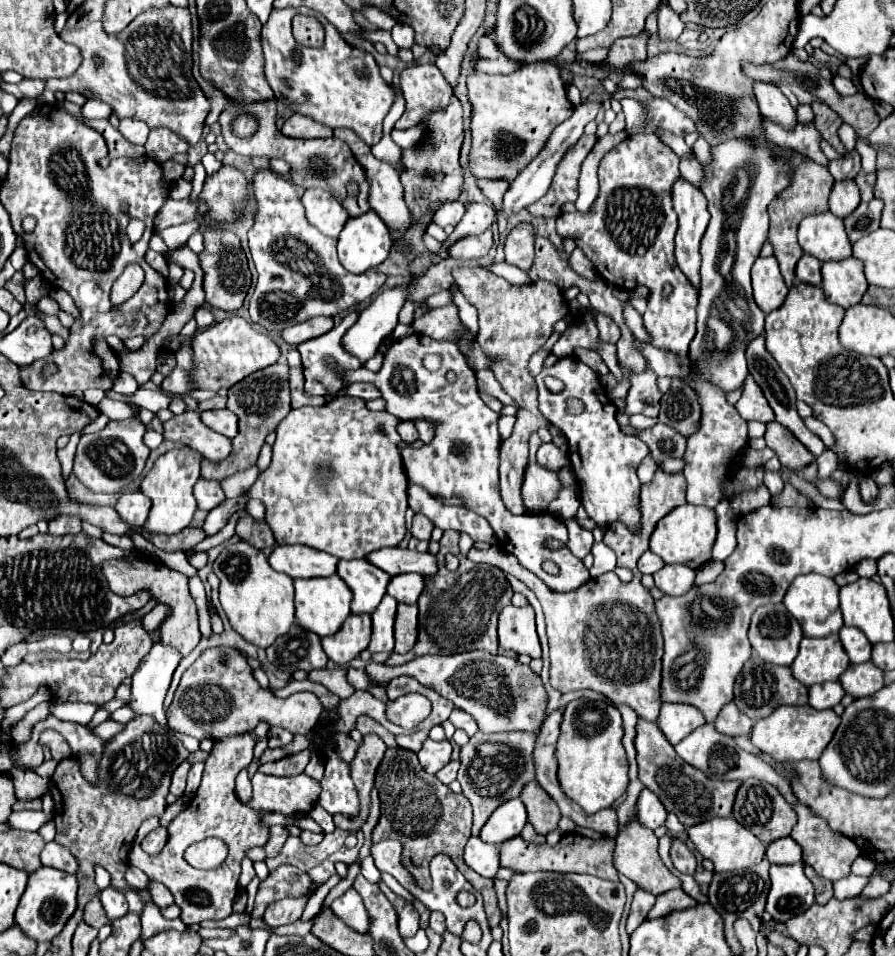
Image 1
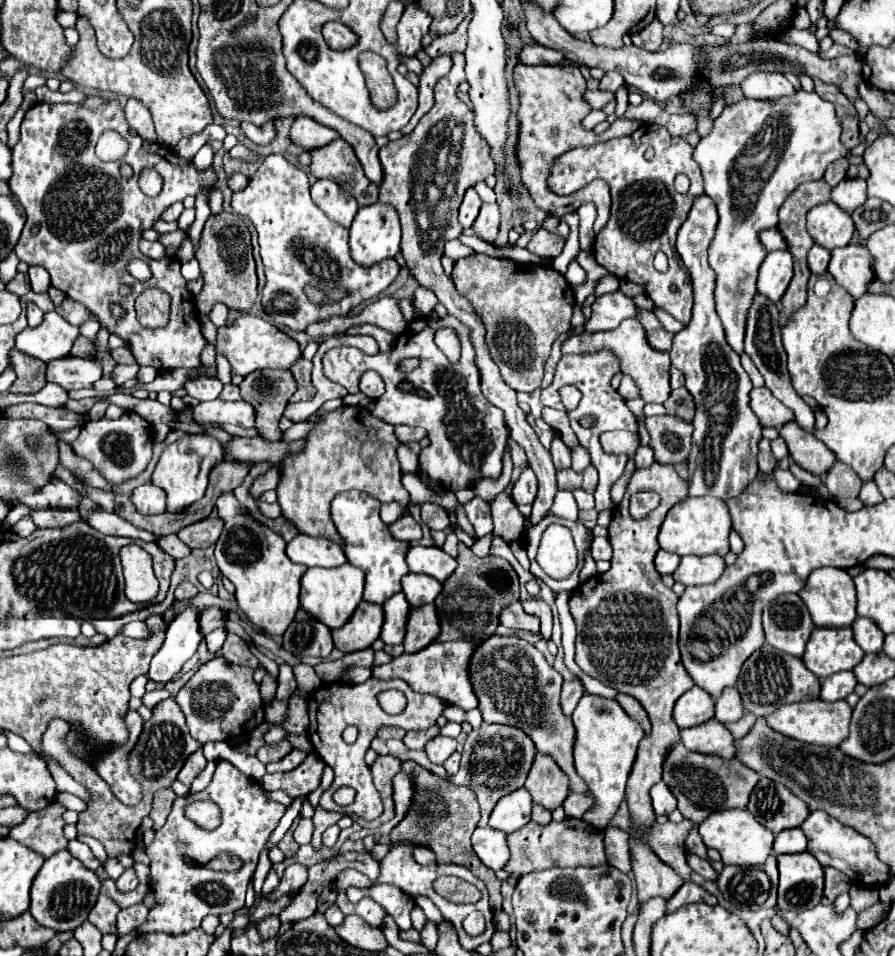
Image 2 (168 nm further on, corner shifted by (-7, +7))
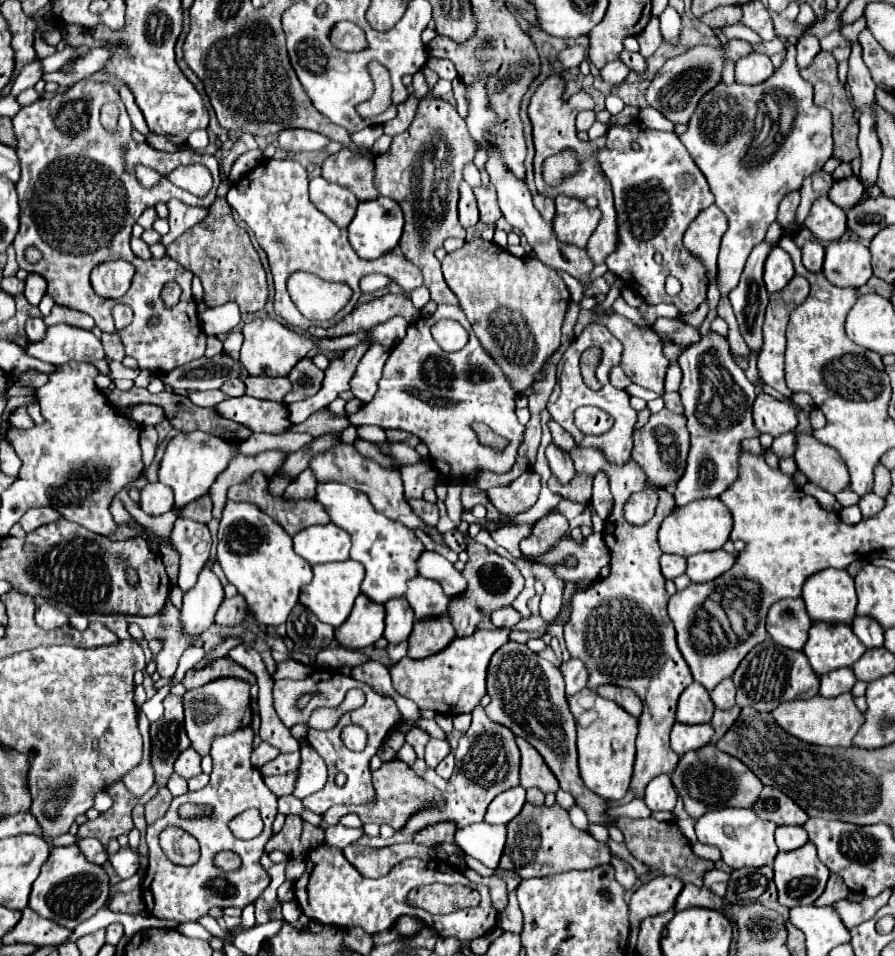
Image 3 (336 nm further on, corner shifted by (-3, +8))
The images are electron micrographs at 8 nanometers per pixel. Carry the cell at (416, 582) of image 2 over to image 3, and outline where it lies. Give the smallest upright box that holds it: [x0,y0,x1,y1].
[404,577,448,619]

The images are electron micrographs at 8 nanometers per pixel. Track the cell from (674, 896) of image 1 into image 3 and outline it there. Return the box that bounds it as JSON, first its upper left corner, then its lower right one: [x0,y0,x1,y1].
[674,885,722,911]

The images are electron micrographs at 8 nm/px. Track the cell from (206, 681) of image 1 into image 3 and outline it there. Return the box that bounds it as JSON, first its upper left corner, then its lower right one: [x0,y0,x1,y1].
[184,679,252,755]

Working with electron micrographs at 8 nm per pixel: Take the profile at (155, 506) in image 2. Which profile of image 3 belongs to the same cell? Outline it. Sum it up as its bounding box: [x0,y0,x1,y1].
[140,483,174,515]

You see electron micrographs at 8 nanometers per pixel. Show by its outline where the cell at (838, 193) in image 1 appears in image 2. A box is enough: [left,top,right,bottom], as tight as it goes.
[830,178,866,214]

